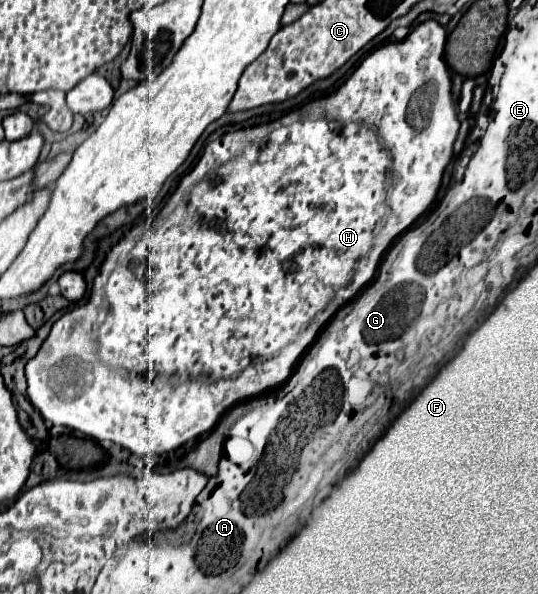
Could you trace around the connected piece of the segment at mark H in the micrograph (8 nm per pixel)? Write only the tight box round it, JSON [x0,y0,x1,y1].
[25,19,461,457]

